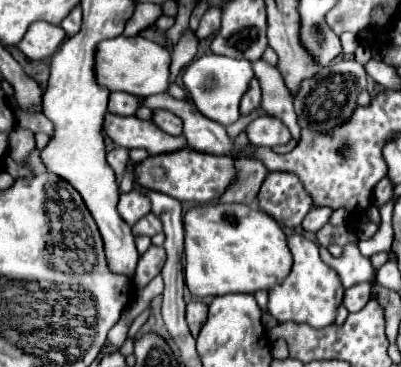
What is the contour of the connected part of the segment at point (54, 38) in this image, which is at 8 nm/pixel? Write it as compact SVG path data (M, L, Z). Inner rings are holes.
M34 22L18 48L30 58L30 60L44 60L50 58L64 42L66 32L62 26L46 24L46 22Z

